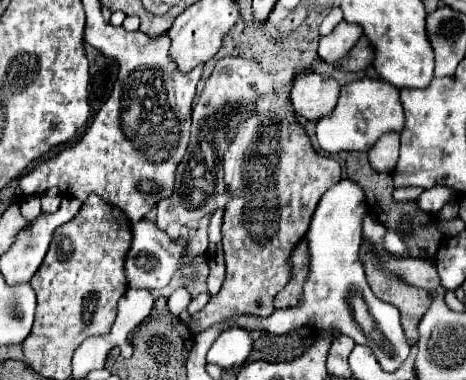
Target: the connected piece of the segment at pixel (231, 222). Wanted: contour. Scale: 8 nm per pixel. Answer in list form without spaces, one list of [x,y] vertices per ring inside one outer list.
[[[290,84],[280,94],[262,96],[256,106],[256,114],[240,124],[234,142],[224,154],[224,176],[228,190],[232,192],[232,198],[226,204],[224,224],[222,224],[226,280],[222,290],[216,296],[210,296],[210,302],[204,306],[204,310],[200,310],[194,316],[190,324],[192,332],[202,332],[204,328],[210,328],[212,324],[222,322],[234,314],[270,316],[274,312],[274,296],[292,278],[290,256],[296,244],[306,236],[312,214],[322,194],[340,180],[340,164],[330,156],[316,154],[304,128],[296,122],[292,104],[288,102],[288,92],[290,92]]]

